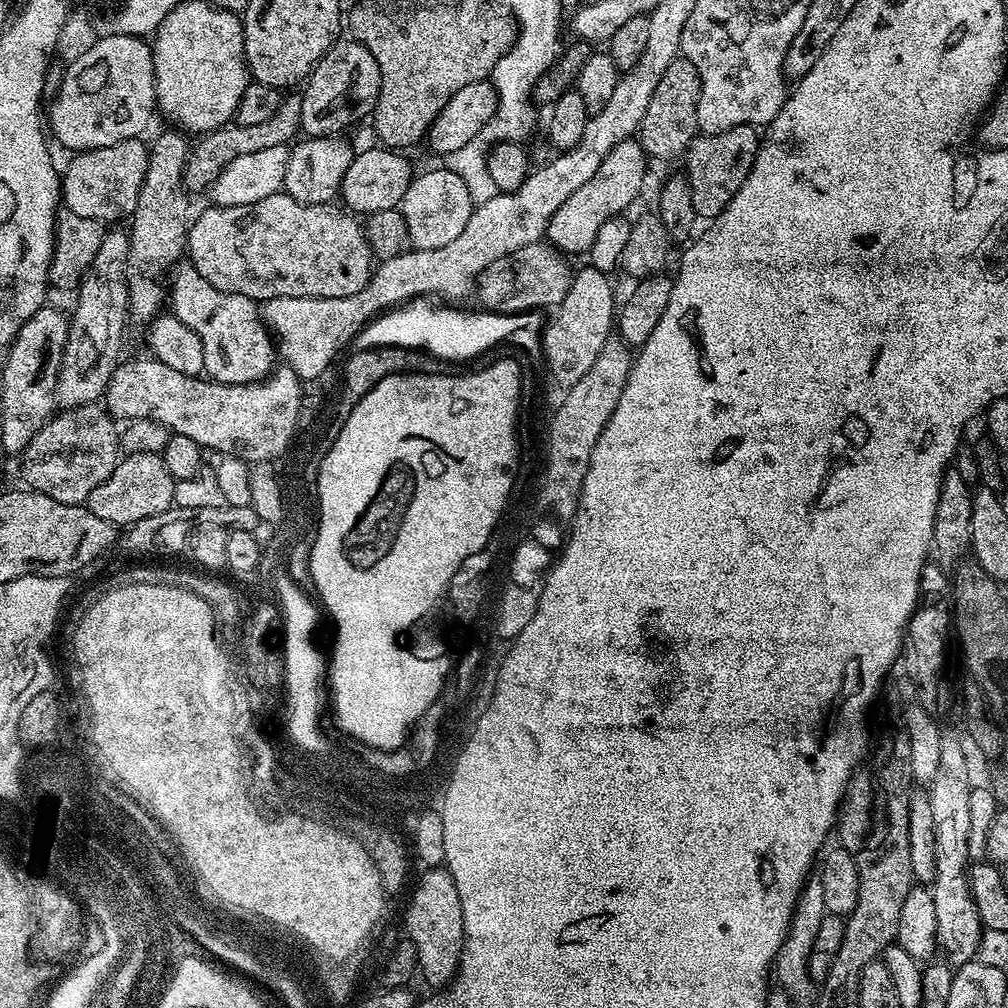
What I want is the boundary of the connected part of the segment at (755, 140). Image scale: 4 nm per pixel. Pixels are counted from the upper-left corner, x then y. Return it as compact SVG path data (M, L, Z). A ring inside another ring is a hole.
M751 124L734 126L730 130L722 130L722 134L697 135L686 155L683 157L683 171L688 177L690 198L694 202L694 210L701 221L711 222L738 194L742 182L752 169L756 152L760 148L761 137L756 136L757 129Z

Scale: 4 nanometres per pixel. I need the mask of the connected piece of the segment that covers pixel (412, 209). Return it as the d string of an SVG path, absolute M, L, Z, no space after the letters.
M440 166L433 172L413 175L410 186L402 198L399 209L406 218L408 243L413 249L434 250L442 246L450 246L458 234L462 234L466 222L470 222L470 214L474 201L470 190L466 190L466 182L458 178L446 166Z

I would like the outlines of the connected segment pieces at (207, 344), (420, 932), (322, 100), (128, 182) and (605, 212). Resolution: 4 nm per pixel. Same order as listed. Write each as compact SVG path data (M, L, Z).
M191 262L177 263L171 273L170 312L202 340L204 372L217 384L253 384L277 363L278 348L257 301L210 286Z
M443 867L429 868L416 884L408 909L404 912L406 939L417 948L419 975L424 975L432 990L443 990L456 978L460 959L464 953L464 923L462 922L462 898L458 898L458 886L452 873Z
M337 39L327 54L316 63L303 88L299 93L302 98L300 127L303 135L308 138L340 136L343 128L359 120L367 121L375 112L380 93L378 62L374 62L374 54L370 54L370 50L366 50L366 46L357 40Z
M143 139L118 142L89 152L77 152L68 169L62 172L62 204L65 209L81 218L94 218L101 222L131 217L138 206L138 194L146 178L150 148Z
M633 138L618 142L606 158L602 158L602 166L586 186L574 190L558 210L554 210L554 218L550 218L546 233L547 243L551 244L557 252L573 254L572 252L587 253L598 235L598 228L611 216L627 213L628 207L640 196L644 188L644 179L648 176L650 158L644 152L639 139Z

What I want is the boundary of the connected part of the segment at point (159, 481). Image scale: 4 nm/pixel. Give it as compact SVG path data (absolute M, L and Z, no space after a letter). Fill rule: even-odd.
M161 453L127 454L119 461L113 473L91 491L86 507L106 522L129 526L171 508L175 489L176 479L170 470L166 470L166 462Z

